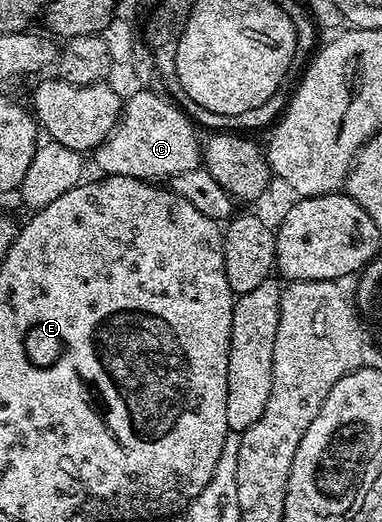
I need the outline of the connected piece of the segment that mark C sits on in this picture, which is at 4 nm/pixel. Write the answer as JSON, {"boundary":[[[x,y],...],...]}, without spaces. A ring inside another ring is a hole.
{"boundary":[[[140,87],[123,102],[116,130],[94,150],[96,165],[101,174],[109,177],[143,177],[150,182],[201,168],[202,137],[196,134],[195,128],[193,118],[176,101],[163,92],[151,93],[148,87]]]}

